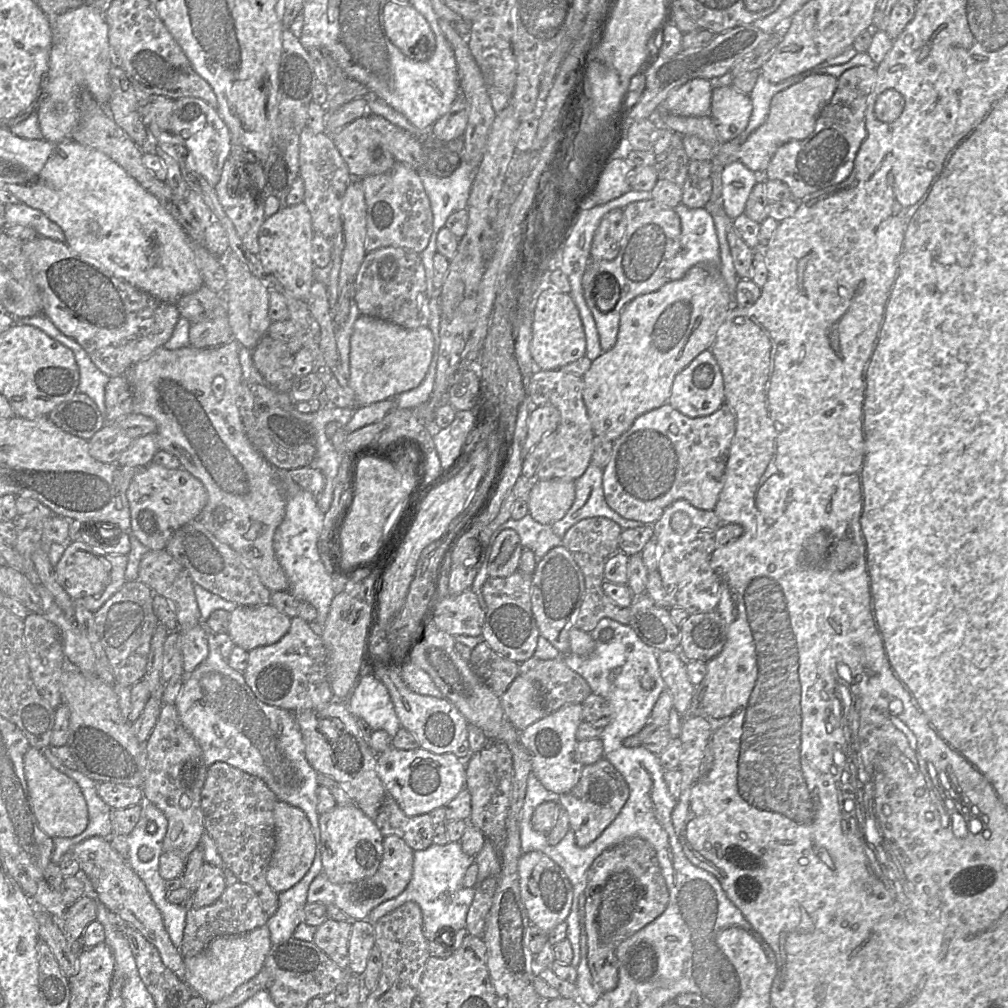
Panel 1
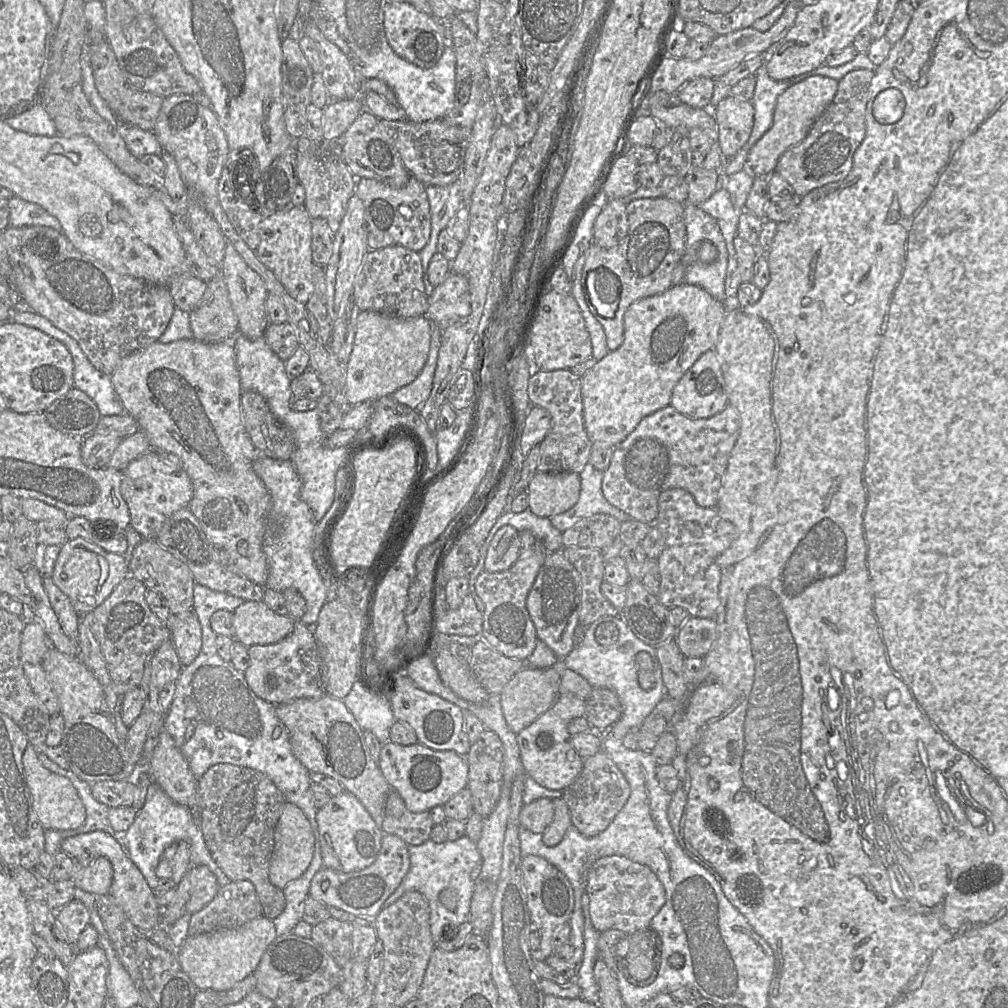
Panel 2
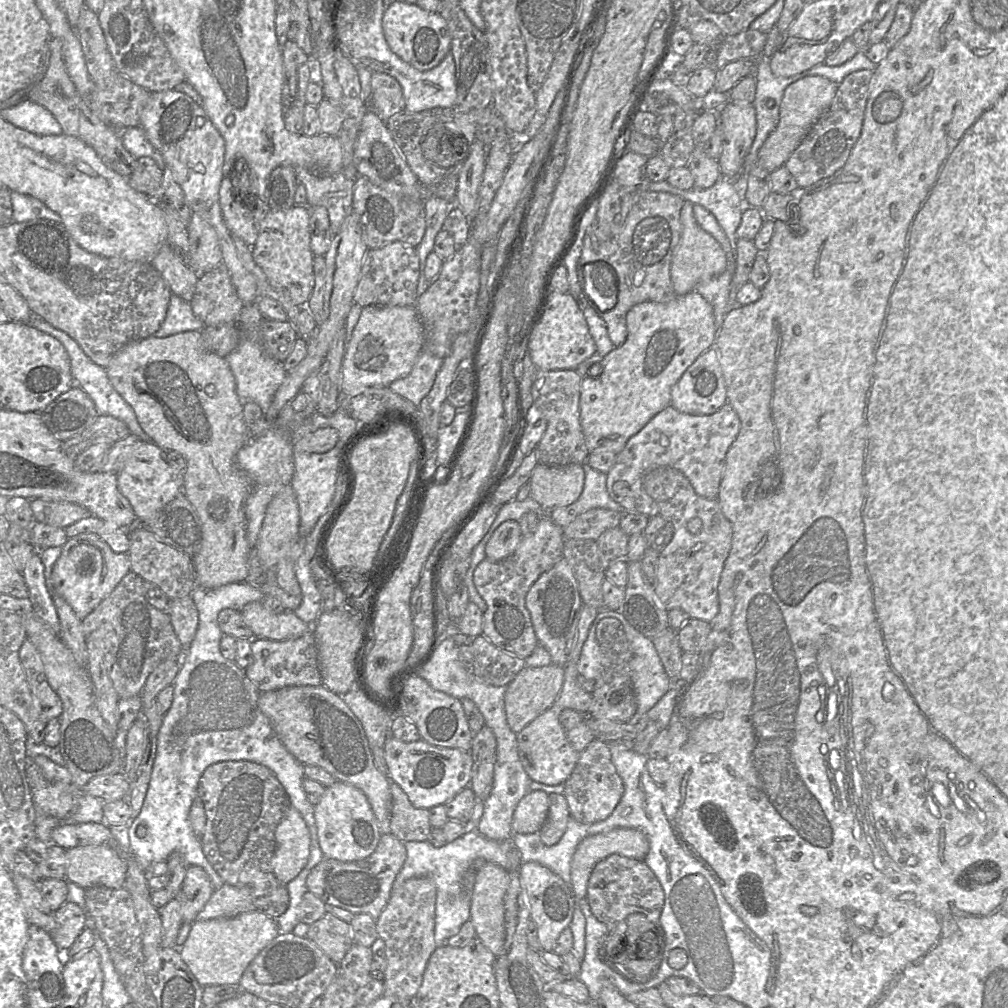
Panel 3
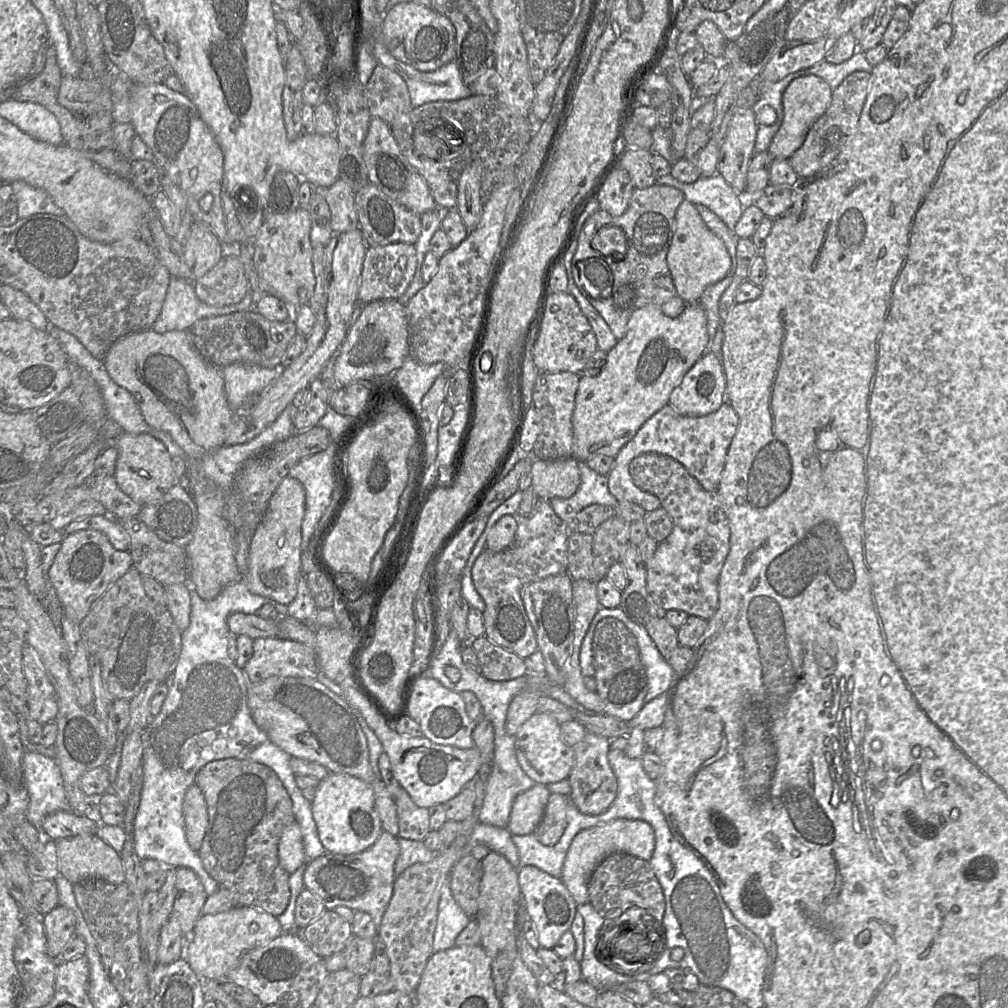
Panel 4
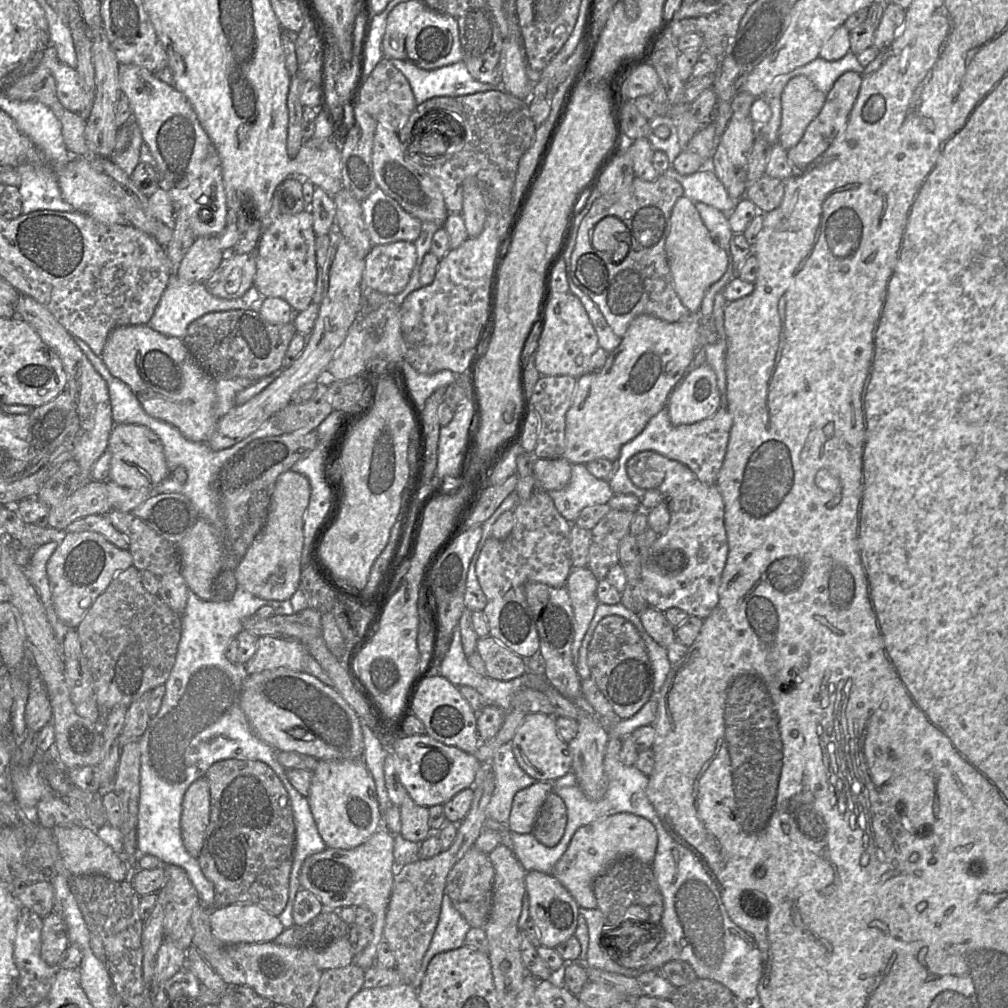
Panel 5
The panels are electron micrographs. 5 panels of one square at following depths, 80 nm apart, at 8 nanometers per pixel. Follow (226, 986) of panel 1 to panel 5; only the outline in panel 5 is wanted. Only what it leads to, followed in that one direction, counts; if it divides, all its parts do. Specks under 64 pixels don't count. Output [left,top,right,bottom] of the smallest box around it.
[211,903,284,945]

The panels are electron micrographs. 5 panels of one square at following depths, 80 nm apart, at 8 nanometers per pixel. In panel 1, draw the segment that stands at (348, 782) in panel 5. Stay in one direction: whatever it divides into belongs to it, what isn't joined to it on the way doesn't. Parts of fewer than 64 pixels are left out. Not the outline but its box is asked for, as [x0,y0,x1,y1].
[319,803,384,882]

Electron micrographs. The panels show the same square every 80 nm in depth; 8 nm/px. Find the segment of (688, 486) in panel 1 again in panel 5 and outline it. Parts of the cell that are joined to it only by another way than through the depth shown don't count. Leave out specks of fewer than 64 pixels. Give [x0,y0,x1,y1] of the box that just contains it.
[608,406,732,510]

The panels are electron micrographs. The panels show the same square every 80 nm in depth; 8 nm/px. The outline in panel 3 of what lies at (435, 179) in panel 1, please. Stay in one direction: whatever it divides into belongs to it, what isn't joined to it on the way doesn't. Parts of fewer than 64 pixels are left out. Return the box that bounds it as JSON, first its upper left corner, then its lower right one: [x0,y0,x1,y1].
[416,195,457,296]

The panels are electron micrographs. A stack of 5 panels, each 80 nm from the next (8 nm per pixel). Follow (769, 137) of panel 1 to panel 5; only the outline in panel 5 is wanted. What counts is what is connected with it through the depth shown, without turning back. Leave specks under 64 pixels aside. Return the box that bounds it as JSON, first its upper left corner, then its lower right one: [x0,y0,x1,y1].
[777,76,826,151]

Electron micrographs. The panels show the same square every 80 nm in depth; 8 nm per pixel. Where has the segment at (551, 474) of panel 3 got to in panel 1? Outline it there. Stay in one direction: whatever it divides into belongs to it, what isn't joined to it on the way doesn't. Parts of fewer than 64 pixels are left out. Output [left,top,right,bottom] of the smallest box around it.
[527,478,575,525]

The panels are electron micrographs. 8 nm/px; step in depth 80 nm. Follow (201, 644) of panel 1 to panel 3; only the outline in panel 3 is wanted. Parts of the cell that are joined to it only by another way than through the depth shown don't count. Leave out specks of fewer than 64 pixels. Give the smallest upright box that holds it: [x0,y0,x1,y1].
[168,596,198,653]

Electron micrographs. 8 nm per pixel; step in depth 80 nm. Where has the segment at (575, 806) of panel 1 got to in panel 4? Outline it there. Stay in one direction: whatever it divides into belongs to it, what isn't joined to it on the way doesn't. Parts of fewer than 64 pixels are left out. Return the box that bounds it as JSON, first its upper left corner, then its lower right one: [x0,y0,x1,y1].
[568,732,617,815]

